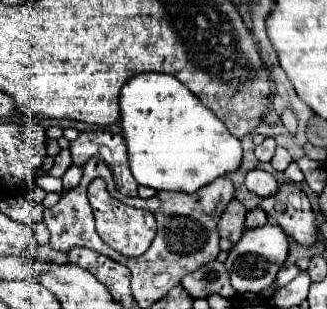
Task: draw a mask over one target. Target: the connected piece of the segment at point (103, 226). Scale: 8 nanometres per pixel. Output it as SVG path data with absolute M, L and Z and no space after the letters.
M96 177L90 187L88 187L88 201L94 209L94 219L96 219L96 231L98 235L104 239L104 243L108 243L112 249L116 249L118 253L126 255L126 257L138 257L142 253L148 251L154 235L156 235L156 221L154 215L146 209L134 209L128 207L124 203L120 203L118 199L112 199L106 191L106 183L104 179Z

